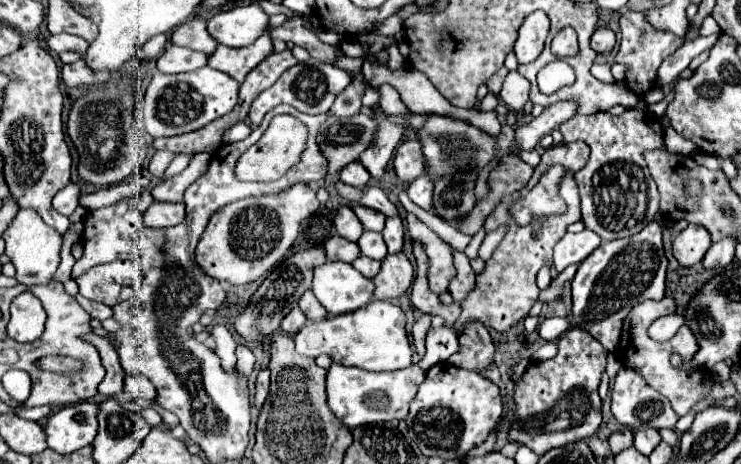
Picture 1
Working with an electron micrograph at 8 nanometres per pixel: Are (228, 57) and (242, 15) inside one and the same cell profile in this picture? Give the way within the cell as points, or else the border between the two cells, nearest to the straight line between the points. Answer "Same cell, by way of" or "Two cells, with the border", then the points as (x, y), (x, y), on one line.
Two cells, with the border (218, 44), (242, 48), (256, 42), (257, 38), (260, 38), (269, 30)

